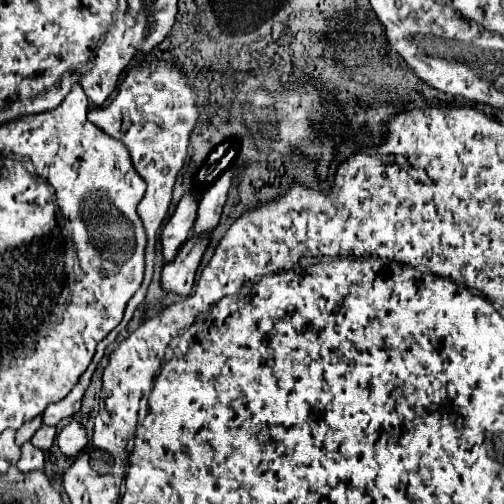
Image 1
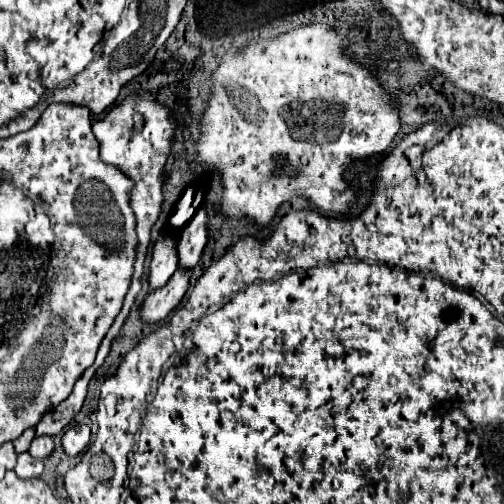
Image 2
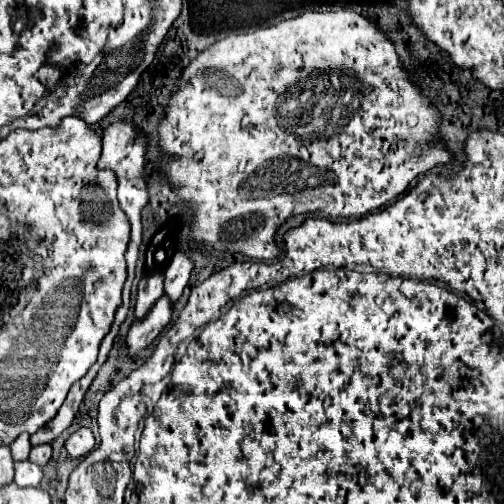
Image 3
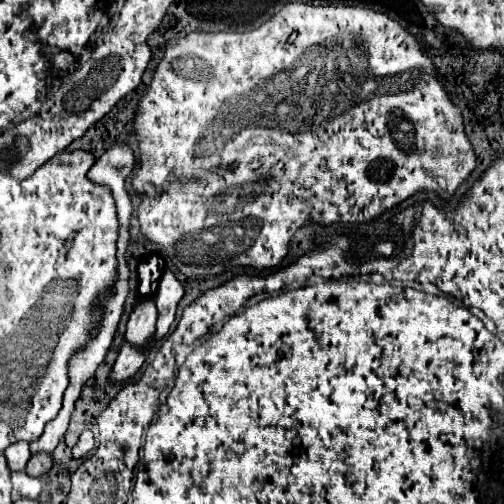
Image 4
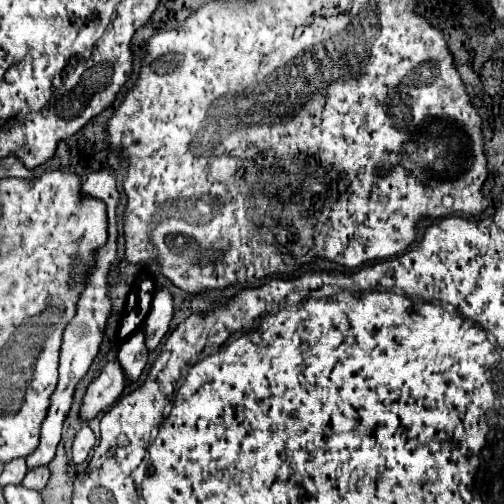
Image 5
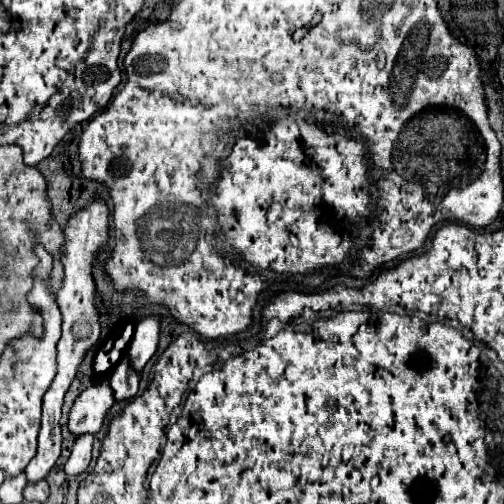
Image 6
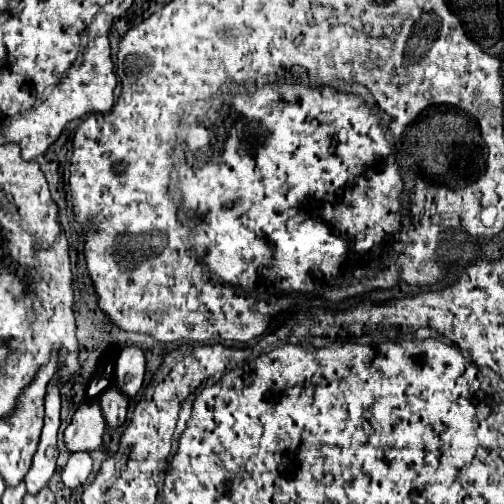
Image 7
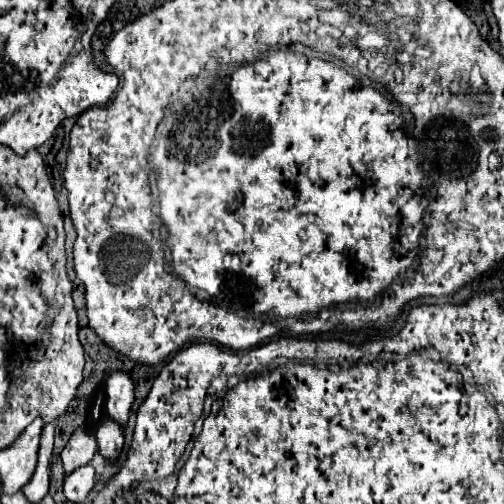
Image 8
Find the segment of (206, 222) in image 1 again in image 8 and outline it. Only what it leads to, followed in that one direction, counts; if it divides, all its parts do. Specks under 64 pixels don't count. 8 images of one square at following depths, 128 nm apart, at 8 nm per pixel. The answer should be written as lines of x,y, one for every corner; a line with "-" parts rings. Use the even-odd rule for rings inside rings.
114,370
106,378
106,412
118,422
126,424
130,406
134,402
134,380
130,372

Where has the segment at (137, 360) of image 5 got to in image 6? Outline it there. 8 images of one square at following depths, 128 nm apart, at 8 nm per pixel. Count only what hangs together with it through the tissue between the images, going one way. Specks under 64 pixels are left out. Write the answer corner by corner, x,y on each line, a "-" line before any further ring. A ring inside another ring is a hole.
122,356
120,362
114,366
114,370
110,372
110,386
114,390
114,398
130,400
132,396
136,396
138,384
140,384
140,372
136,372
132,364
128,364
128,356

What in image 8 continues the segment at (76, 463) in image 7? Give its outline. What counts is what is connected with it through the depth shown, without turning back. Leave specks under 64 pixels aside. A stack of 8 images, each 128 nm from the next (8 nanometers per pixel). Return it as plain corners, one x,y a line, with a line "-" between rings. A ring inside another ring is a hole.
84,464
84,468
76,468
64,478
64,496
72,502
82,502
94,486
94,468
92,464

